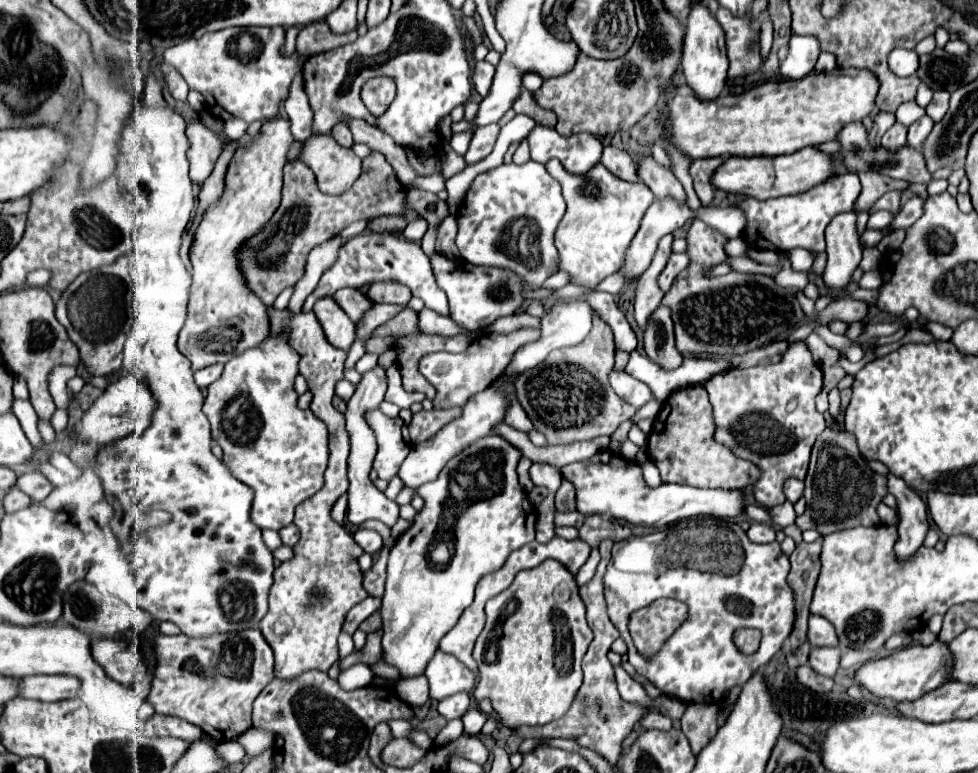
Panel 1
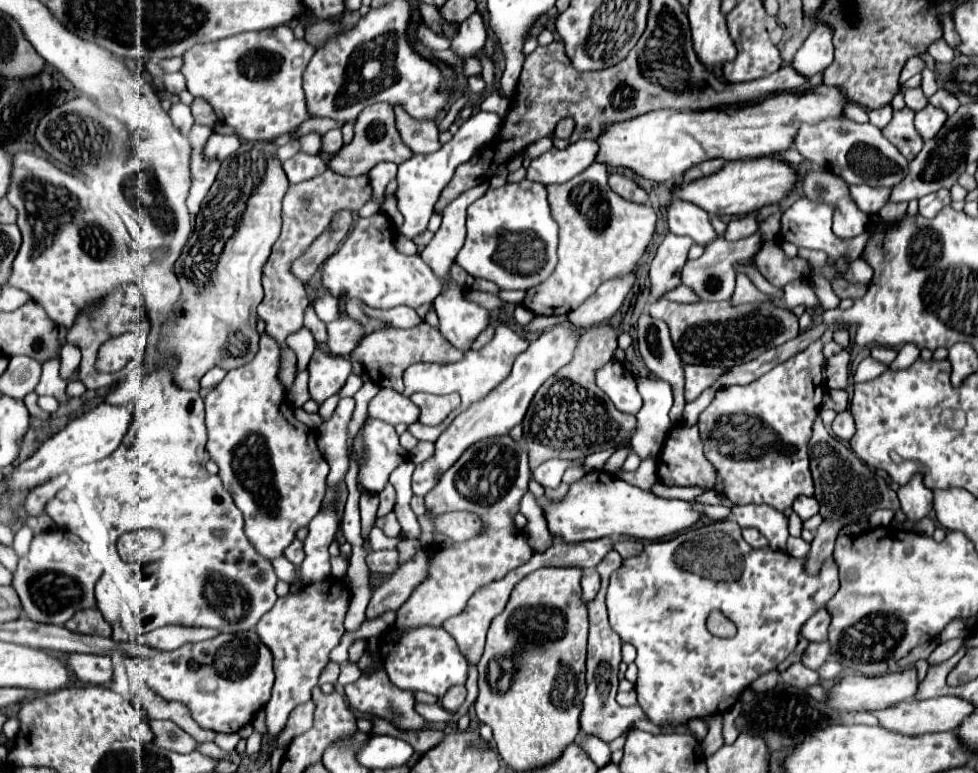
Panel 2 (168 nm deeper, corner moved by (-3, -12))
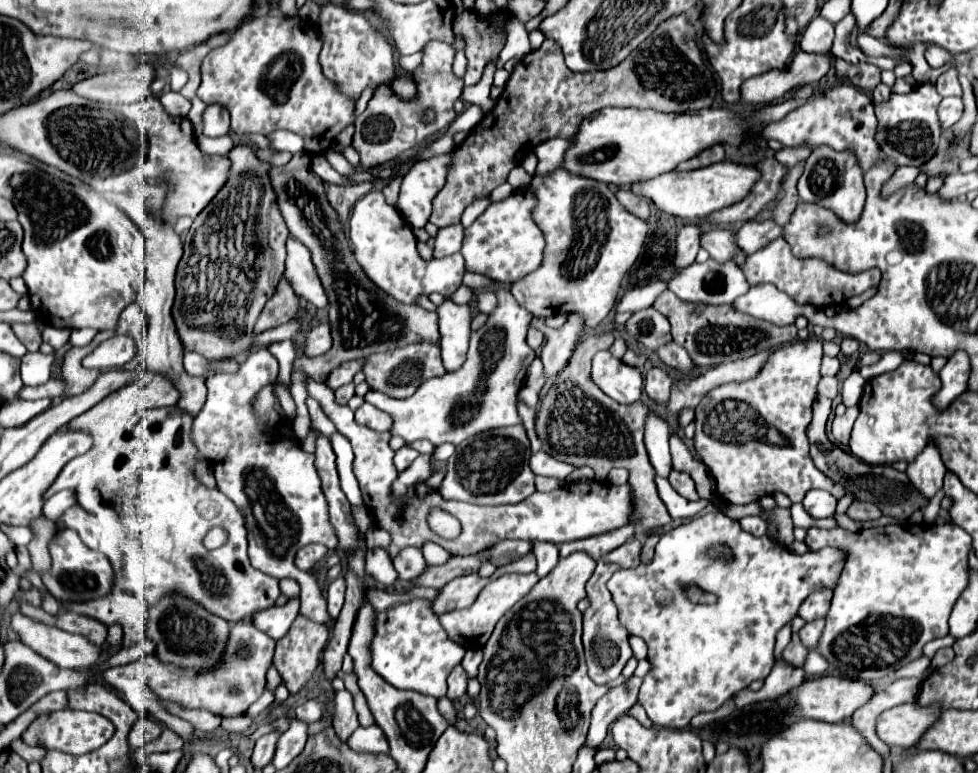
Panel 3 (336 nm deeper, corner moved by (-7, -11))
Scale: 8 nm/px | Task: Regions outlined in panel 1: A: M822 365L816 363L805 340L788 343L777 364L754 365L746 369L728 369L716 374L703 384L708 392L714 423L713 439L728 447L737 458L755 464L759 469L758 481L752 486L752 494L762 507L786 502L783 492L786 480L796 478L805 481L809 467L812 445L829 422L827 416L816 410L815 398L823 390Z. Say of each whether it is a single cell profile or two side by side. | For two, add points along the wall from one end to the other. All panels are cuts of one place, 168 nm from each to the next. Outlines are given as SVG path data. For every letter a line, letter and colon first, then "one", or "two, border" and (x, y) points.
A: one

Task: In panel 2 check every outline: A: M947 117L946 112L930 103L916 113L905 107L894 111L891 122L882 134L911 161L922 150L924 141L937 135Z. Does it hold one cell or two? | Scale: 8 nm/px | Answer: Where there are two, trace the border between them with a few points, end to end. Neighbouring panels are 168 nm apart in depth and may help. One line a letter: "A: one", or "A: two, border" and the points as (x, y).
A: two, border (915, 113), (913, 124), (916, 132), (924, 140)

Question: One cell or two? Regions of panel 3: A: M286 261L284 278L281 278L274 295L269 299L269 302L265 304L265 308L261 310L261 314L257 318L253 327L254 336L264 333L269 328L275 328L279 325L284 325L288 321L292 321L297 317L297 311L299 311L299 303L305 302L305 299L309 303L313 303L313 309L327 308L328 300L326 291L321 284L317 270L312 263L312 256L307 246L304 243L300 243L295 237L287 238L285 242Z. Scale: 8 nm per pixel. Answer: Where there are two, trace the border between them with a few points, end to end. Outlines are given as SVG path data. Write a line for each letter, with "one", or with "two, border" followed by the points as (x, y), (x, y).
A: two, border (284, 277), (292, 289), (301, 301)

